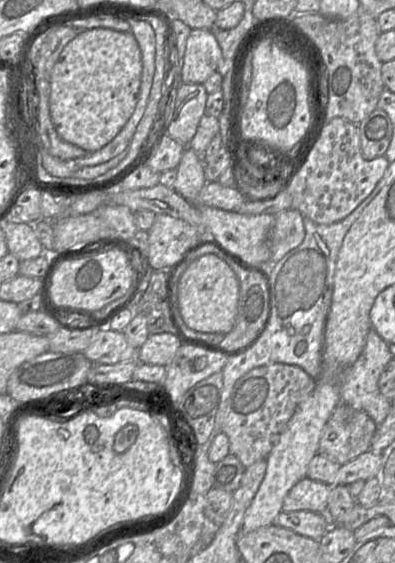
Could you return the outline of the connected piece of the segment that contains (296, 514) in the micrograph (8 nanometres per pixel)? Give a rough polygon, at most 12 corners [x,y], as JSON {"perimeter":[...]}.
{"perimeter":[[282,511],[275,523],[314,540],[329,529],[323,514]]}

